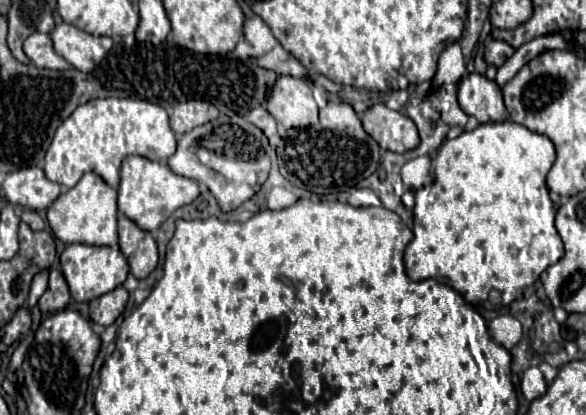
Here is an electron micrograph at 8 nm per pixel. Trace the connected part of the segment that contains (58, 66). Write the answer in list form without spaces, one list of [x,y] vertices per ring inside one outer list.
[[[33,32],[25,44],[23,44],[25,54],[37,68],[49,68],[49,70],[67,70],[69,64],[65,58],[61,58],[51,42],[49,34],[43,32]]]

